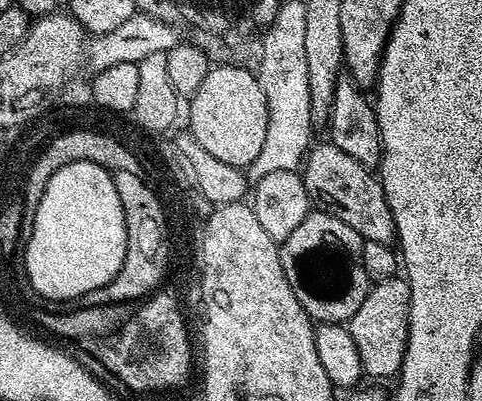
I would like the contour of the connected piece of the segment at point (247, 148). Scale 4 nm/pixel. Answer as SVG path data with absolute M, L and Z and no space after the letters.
M222 64L212 66L199 86L199 91L187 105L187 128L192 137L203 146L203 151L215 155L215 159L223 159L223 163L231 163L238 167L248 167L263 149L263 141L267 134L267 96L263 93L258 74L251 68L244 69L244 64Z

